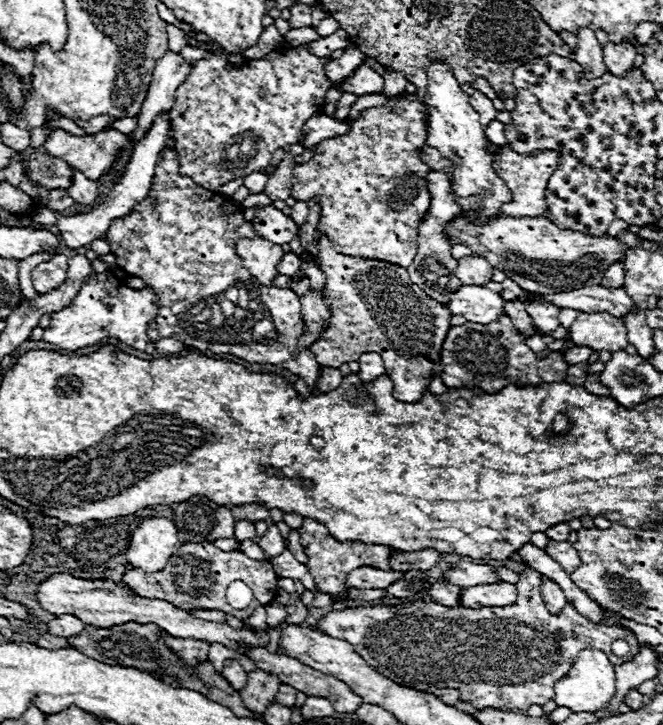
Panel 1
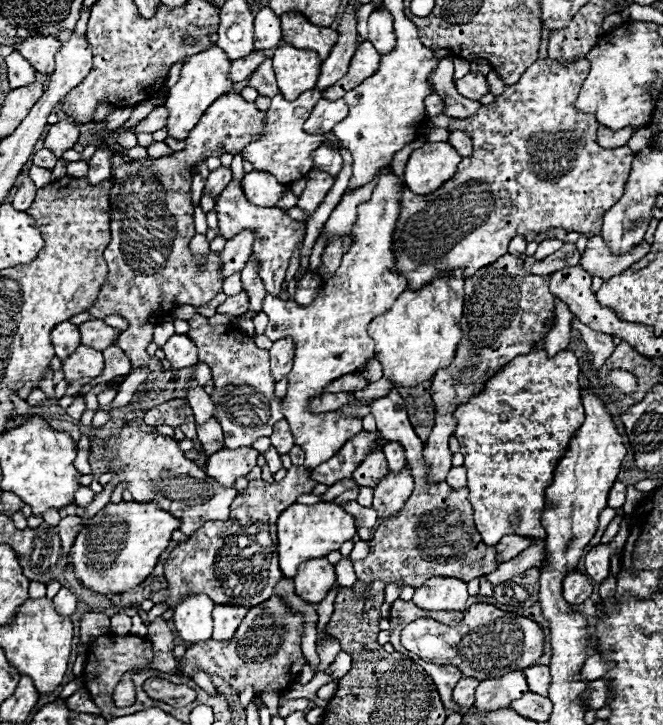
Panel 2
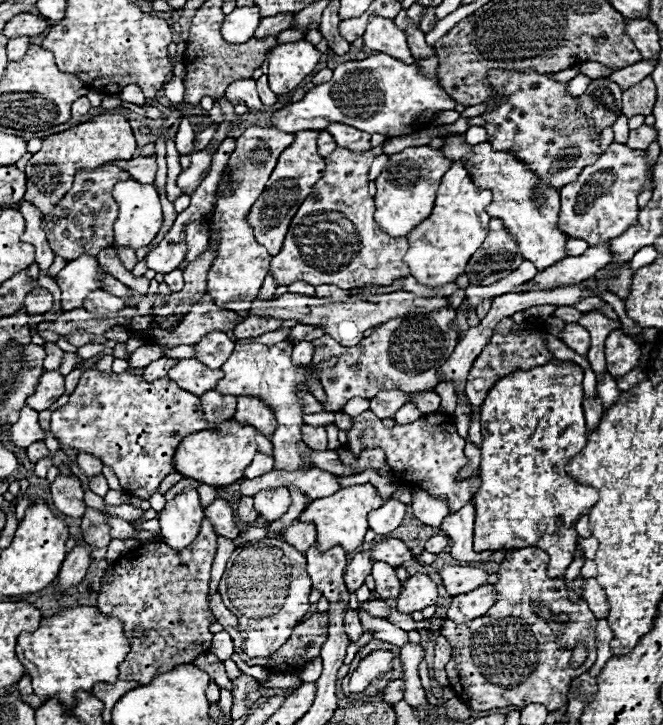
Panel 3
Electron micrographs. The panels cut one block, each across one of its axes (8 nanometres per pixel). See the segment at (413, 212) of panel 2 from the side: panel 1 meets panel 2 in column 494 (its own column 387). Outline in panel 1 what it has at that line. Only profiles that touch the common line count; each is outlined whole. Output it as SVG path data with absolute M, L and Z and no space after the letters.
M400 94L386 100L380 108L366 108L354 120L350 132L330 138L316 146L316 156L294 168L292 196L308 200L316 196L322 206L320 234L326 234L334 248L344 256L362 256L410 266L416 256L418 222L430 206L430 192L426 188L426 174L430 166L420 160L420 148L426 142L426 108L416 94Z

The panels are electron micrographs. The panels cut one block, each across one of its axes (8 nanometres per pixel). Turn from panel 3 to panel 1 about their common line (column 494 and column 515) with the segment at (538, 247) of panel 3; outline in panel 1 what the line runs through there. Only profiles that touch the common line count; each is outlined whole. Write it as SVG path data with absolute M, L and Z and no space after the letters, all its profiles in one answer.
M502 146L502 154L494 158L494 170L498 176L504 180L504 184L512 192L512 202L506 202L500 206L500 214L518 218L518 216L542 216L546 214L546 204L544 204L544 190L548 186L548 180L552 172L558 166L558 152L556 150L544 150L534 156L522 156L514 152L510 146Z

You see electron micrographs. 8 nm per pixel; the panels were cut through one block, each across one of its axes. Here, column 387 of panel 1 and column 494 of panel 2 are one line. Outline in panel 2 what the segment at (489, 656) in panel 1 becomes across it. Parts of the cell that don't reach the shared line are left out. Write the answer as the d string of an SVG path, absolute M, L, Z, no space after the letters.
M472 604L464 612L464 620L454 626L432 618L418 618L406 624L402 630L402 646L426 662L452 664L458 666L464 676L484 680L506 674L508 670L524 670L532 666L542 656L544 634L534 620L498 610L492 604Z

